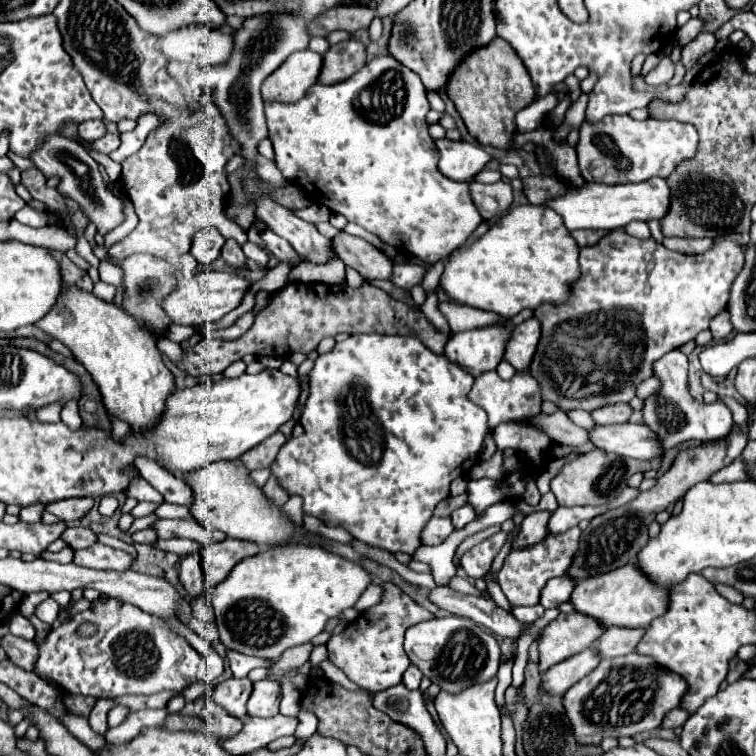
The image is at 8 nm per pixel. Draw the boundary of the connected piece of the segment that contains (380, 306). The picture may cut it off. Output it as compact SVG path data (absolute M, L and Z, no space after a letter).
M364 282L360 290L346 288L346 286L328 286L328 284L286 284L282 290L274 292L266 310L262 310L256 318L252 328L236 338L236 340L202 340L196 346L184 350L182 360L176 364L190 376L210 376L222 374L226 366L240 360L246 354L254 356L282 356L288 358L292 352L308 354L316 350L318 342L326 336L336 336L340 332L346 334L400 334L400 336L414 336L422 340L432 352L444 354L444 346L448 342L448 334L442 334L434 328L426 316L388 296L384 290L370 286Z

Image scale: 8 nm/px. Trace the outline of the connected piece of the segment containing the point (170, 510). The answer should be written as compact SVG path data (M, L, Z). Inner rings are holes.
M162 502L154 514L158 518L192 518L190 512L188 512L188 506L180 506L180 504L168 504L168 502Z

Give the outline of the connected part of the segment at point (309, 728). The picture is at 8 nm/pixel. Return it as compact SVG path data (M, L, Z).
M300 712L298 714L298 728L294 732L294 738L306 742L314 734L316 726L318 726L318 720L316 720L316 716L312 712Z

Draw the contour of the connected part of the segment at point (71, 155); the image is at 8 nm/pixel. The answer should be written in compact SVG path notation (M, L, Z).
M50 134L30 154L30 160L34 162L34 166L38 170L42 170L42 174L46 178L50 178L50 176L60 178L58 192L76 200L82 206L82 210L90 216L90 220L96 224L100 234L108 234L112 228L116 228L124 220L122 202L106 190L100 172L90 172L90 154L78 142L72 142L72 140L68 140L64 136L58 136L58 134Z

